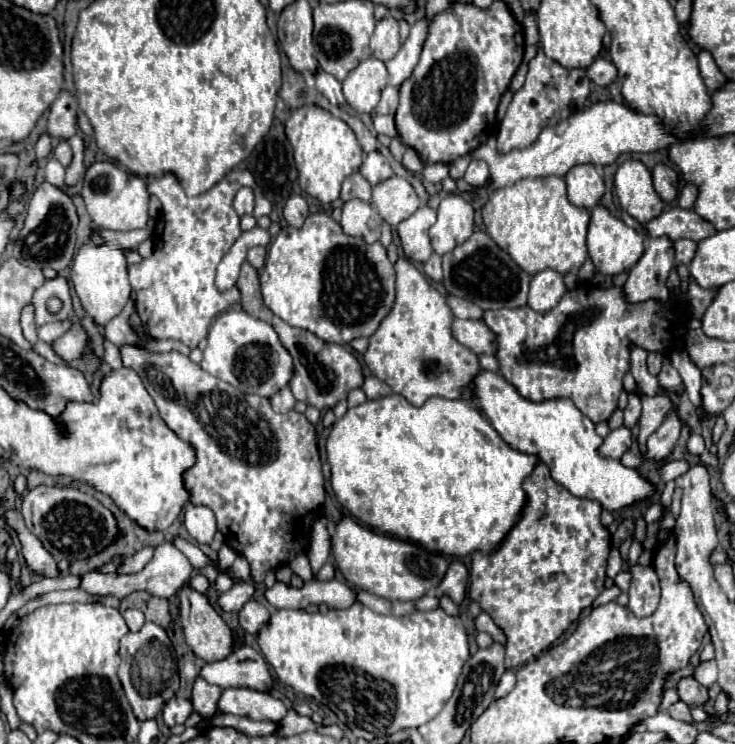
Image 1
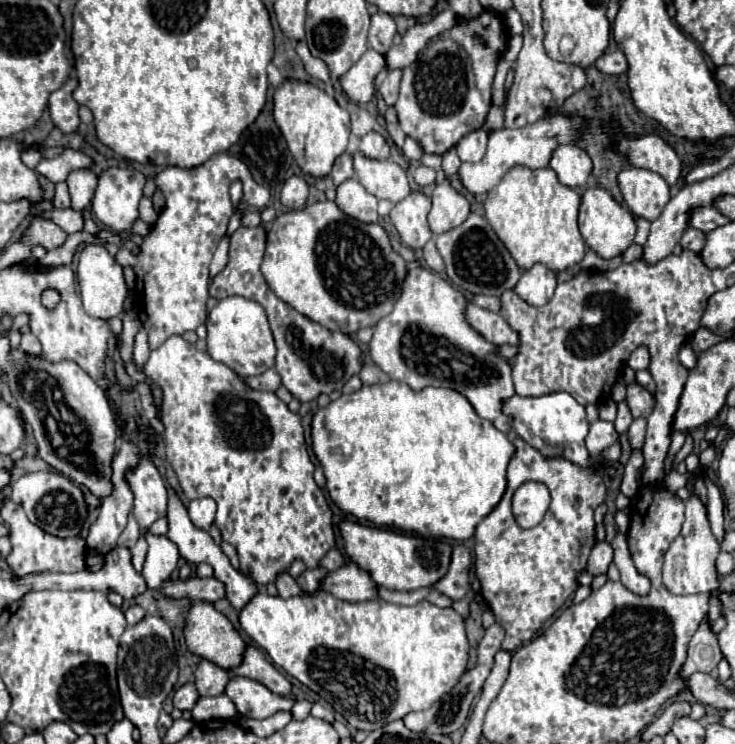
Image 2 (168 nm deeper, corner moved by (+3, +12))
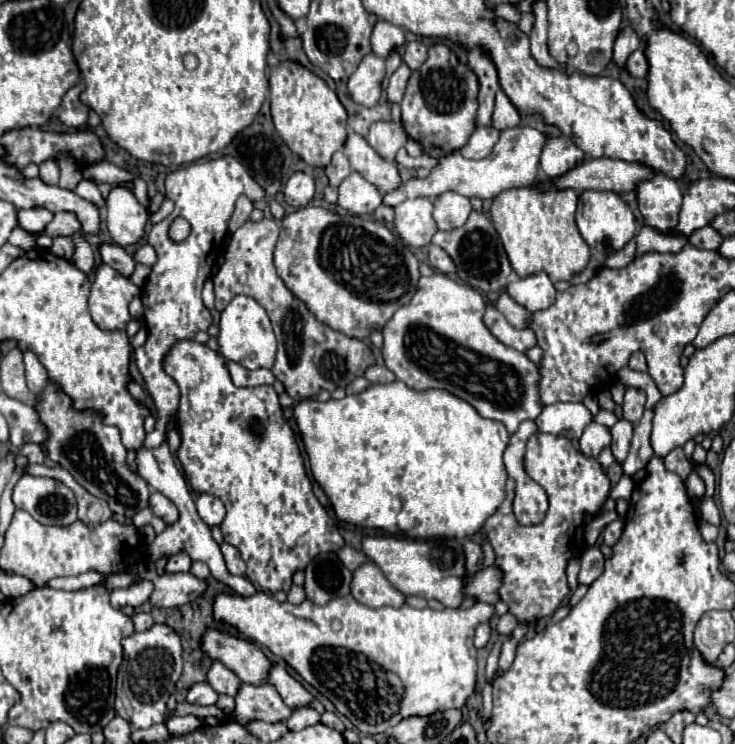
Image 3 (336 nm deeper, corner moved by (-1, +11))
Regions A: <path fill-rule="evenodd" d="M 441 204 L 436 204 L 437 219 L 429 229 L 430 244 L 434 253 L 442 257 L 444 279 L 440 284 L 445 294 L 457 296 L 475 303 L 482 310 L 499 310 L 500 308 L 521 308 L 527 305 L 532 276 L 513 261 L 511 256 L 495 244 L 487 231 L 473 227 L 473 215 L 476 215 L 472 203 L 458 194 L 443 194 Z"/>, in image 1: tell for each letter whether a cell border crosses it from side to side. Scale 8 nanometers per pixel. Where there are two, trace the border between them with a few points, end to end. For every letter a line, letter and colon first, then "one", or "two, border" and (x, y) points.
A: two, border (476, 229), (465, 241), (457, 244), (441, 256)

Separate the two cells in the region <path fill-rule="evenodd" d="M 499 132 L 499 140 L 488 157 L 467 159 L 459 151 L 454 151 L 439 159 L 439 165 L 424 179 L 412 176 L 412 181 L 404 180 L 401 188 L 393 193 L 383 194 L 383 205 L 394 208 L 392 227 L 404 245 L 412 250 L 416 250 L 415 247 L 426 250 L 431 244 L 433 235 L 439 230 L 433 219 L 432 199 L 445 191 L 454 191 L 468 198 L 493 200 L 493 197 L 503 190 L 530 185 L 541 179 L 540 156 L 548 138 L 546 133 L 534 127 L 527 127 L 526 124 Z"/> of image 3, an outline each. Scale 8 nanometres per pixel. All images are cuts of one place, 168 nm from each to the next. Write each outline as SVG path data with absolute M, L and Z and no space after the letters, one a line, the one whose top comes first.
M526 124L499 132L499 140L488 157L477 160L467 159L459 151L454 151L439 159L439 165L432 169L424 179L412 176L412 181L404 180L401 188L393 193L383 194L383 205L393 208L407 198L433 199L445 191L454 191L468 198L493 200L493 197L503 190L514 186L530 185L541 179L540 156L542 156L542 150L548 138L546 133L534 127L527 127Z
M427 197L407 198L393 207L395 216L392 227L398 239L407 247L426 250L438 232L433 219L433 200Z

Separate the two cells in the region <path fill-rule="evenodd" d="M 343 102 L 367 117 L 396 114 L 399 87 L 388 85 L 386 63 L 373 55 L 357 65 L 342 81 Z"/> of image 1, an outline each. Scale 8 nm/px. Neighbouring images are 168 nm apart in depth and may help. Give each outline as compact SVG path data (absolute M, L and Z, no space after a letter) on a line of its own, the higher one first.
M373 55L357 65L342 81L343 102L359 112L371 117L380 102L381 91L388 85L386 63Z
M387 85L384 90L381 91L380 102L375 107L371 116L379 115L394 115L396 114L397 107L399 105L399 87Z

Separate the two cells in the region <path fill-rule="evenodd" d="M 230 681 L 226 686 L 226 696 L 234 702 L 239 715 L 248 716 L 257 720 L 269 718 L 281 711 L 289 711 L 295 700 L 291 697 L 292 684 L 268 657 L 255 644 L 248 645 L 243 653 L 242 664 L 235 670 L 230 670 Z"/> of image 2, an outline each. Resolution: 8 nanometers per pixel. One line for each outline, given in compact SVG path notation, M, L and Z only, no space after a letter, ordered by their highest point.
M255 644L247 646L243 653L242 664L239 664L235 670L230 670L229 673L257 680L278 696L291 696L293 686L283 675L284 672L273 665L266 657L266 653L261 651Z
M231 675L225 693L234 702L239 715L257 720L269 718L281 711L289 711L295 704L291 696L278 696L264 684L245 676Z

